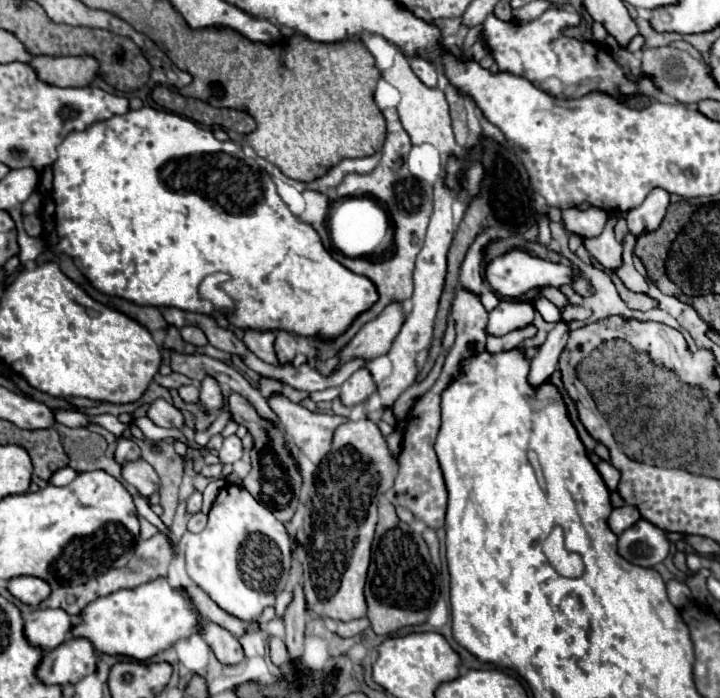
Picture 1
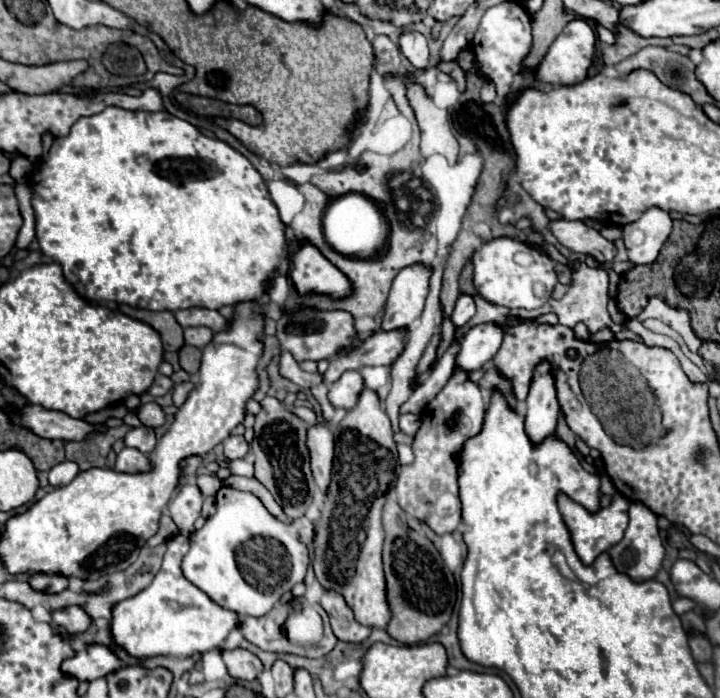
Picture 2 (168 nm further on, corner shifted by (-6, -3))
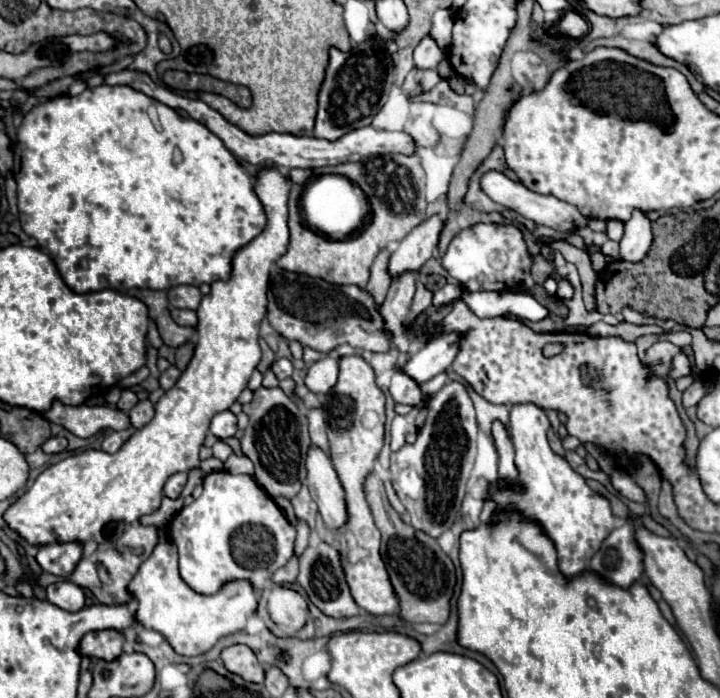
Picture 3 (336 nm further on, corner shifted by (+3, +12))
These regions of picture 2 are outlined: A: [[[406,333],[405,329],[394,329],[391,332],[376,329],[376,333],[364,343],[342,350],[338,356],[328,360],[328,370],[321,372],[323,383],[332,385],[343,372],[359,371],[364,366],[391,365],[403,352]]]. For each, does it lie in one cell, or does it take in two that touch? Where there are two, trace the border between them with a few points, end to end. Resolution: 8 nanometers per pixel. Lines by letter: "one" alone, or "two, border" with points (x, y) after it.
A: one

